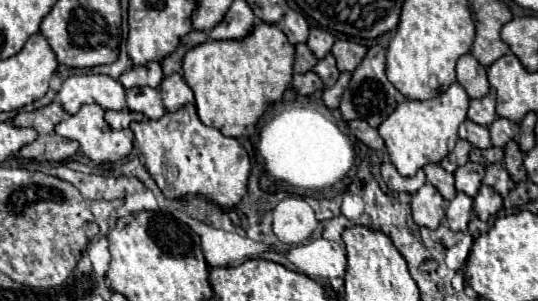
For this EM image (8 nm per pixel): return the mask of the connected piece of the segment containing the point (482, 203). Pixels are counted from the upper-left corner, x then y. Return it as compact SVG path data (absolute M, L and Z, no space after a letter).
M482 184L478 194L474 196L474 210L480 220L488 220L502 208L502 196L492 188Z

